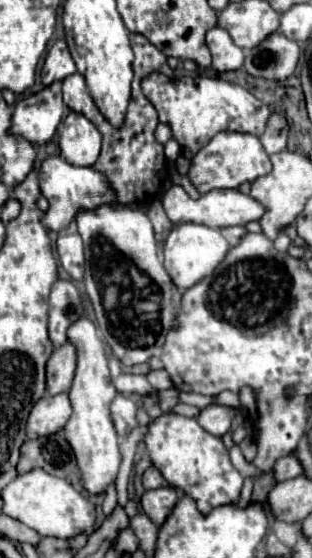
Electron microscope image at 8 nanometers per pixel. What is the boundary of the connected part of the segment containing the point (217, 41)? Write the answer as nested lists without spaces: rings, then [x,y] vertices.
[[[213,27],[207,33],[207,47],[213,55],[211,69],[215,69],[217,73],[235,71],[243,65],[243,51],[233,43],[231,35],[225,29]]]

